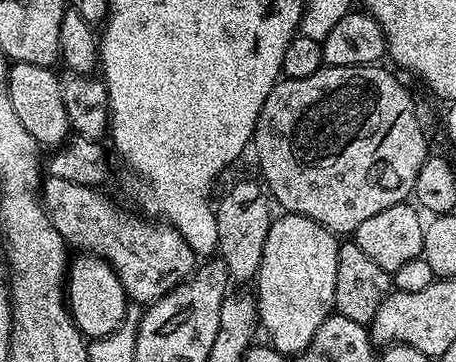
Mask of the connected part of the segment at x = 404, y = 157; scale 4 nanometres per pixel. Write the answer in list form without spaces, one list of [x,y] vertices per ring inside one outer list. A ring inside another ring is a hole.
[[[324,65],[314,75],[306,75],[306,79],[277,81],[270,95],[266,95],[251,144],[254,149],[256,145],[259,176],[270,197],[272,192],[271,200],[276,200],[284,213],[297,213],[316,221],[334,235],[352,235],[370,215],[378,215],[386,207],[403,205],[413,196],[418,171],[430,156],[428,137],[420,126],[411,91],[382,66]]]

